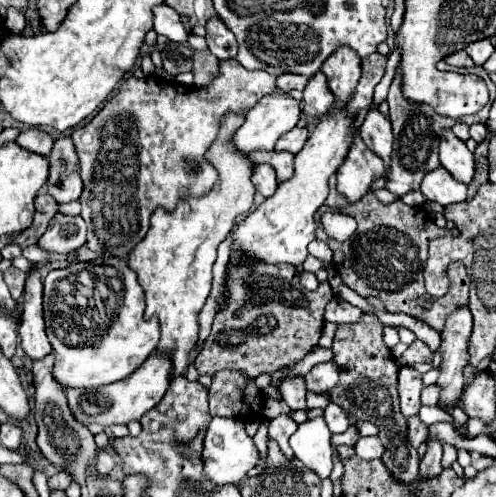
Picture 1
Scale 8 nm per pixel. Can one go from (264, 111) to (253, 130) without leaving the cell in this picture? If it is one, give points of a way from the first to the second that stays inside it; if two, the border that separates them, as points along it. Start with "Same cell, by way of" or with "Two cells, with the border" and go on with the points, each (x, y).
Same cell, by way of (257, 120)

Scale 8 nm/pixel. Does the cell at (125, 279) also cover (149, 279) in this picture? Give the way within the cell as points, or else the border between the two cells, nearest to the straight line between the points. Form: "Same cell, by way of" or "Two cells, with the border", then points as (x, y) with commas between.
Two cells, with the border (127, 259), (128, 266), (137, 274), (138, 282), (144, 289), (145, 319), (155, 317), (159, 320), (160, 339), (157, 349)

